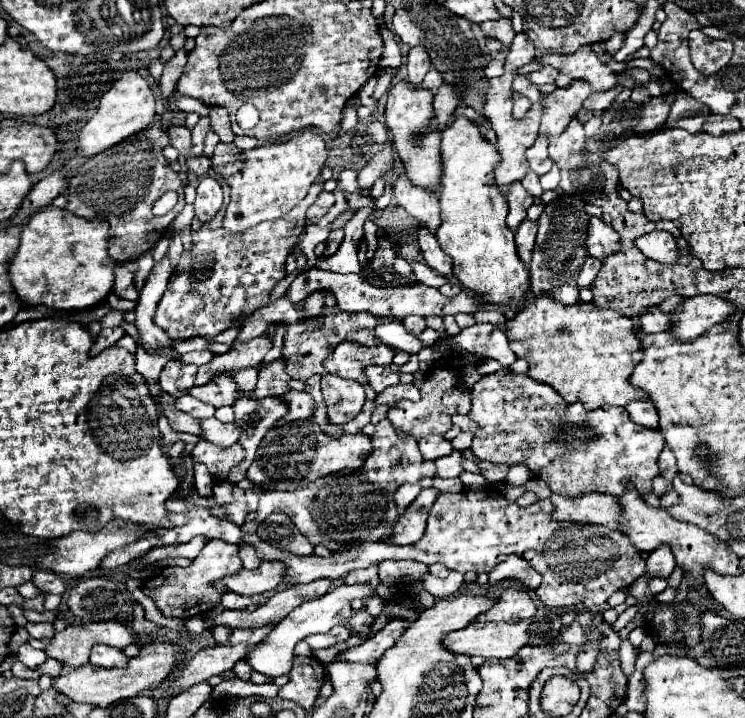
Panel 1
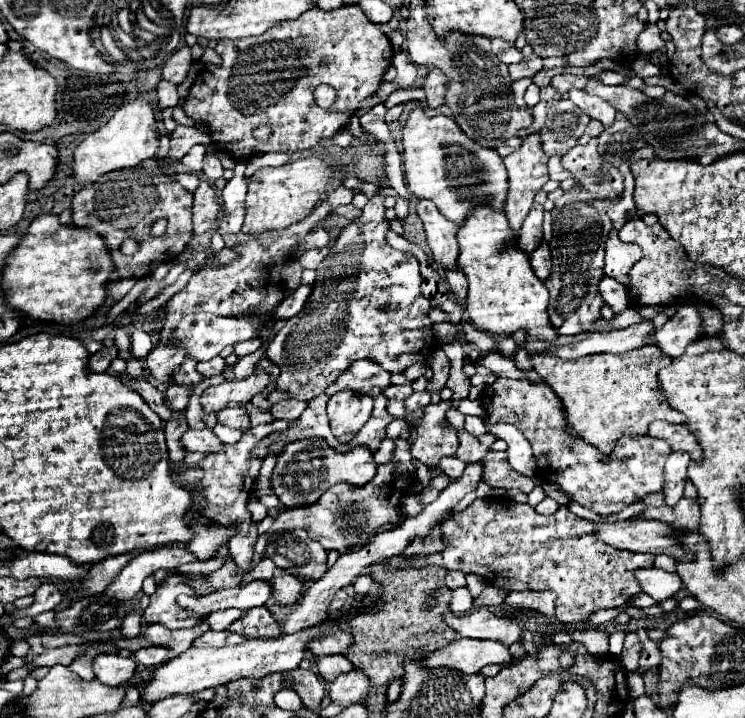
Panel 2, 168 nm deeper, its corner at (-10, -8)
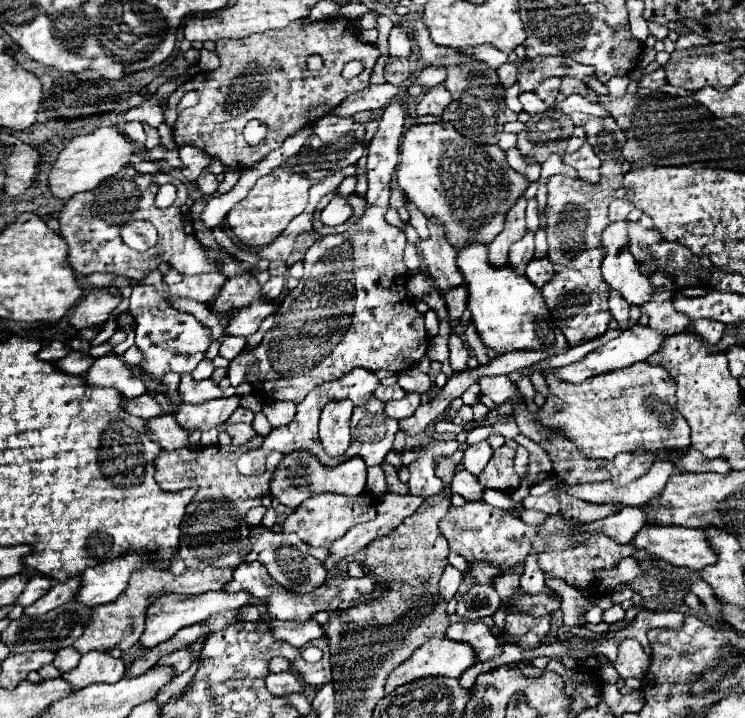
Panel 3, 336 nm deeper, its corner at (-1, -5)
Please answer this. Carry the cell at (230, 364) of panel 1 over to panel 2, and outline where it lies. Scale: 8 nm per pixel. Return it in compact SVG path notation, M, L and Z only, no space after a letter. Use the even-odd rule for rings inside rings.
M254 372L254 376L246 380L224 380L220 386L208 386L200 396L200 404L208 414L216 414L228 406L246 406L268 382L270 376L266 372Z

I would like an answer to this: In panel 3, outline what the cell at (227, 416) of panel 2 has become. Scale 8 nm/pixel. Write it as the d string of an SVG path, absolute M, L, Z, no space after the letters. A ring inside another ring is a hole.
M225 423L225 425L221 425L221 429L227 431L231 435L233 443L237 443L237 445L241 445L241 443L249 441L253 435L257 435L251 425L231 425L231 423Z

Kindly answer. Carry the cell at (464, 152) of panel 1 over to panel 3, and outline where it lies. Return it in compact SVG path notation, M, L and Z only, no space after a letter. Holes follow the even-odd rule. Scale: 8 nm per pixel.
M469 241L457 251L457 267L467 283L469 299L467 309L471 311L471 323L475 325L481 341L503 355L515 349L539 349L563 353L567 339L549 319L549 309L541 297L541 291L525 277L519 275L511 265L493 267L489 265L489 249L483 243Z

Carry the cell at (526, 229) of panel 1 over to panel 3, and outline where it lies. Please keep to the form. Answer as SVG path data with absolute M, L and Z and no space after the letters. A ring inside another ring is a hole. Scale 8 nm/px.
M539 257L539 259L533 259L527 269L525 269L525 275L527 279L537 287L541 289L551 277L553 277L553 265L547 257Z

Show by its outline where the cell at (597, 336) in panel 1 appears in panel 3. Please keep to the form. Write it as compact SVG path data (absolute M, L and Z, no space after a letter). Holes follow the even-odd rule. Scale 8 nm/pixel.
M639 361L625 369L595 375L583 383L565 383L549 369L543 371L543 377L549 395L539 411L539 421L575 441L591 459L613 459L617 453L637 447L663 453L691 445L689 423L673 403L675 383L661 365Z

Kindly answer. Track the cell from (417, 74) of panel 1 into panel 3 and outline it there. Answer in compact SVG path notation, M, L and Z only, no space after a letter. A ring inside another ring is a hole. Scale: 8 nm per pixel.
M443 85L429 87L429 91L417 103L417 115L437 115L437 117L441 117L441 111L449 103L451 103L451 95Z

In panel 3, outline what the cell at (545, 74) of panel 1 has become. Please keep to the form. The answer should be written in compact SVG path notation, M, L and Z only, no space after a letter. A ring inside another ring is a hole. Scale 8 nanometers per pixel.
M563 77L559 91L561 91L563 95L573 95L573 93L583 95L583 97L593 95L593 91L591 91L583 81L579 81L579 79L575 79L575 77Z

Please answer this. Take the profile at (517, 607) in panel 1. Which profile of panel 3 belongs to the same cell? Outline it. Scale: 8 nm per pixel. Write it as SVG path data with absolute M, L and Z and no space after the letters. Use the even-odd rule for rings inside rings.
M455 621L447 629L447 637L453 641L469 643L473 649L477 649L477 655L481 655L479 661L501 655L499 639L483 621Z

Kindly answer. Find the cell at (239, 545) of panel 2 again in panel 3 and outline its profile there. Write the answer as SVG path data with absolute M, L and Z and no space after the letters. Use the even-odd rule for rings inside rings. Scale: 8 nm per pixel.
M153 565L141 567L131 575L127 589L119 595L117 601L113 601L109 605L95 607L93 619L89 621L89 627L85 627L83 635L77 639L77 643L73 643L73 647L79 653L89 653L95 649L111 651L113 647L119 647L121 651L125 651L139 641L139 637L144 631L149 595L157 595L157 593L199 595L205 591L221 591L231 581L231 575L233 575L231 567L209 567L209 573L205 573L205 569L203 571L187 569L183 575L171 575L165 569L159 569Z

